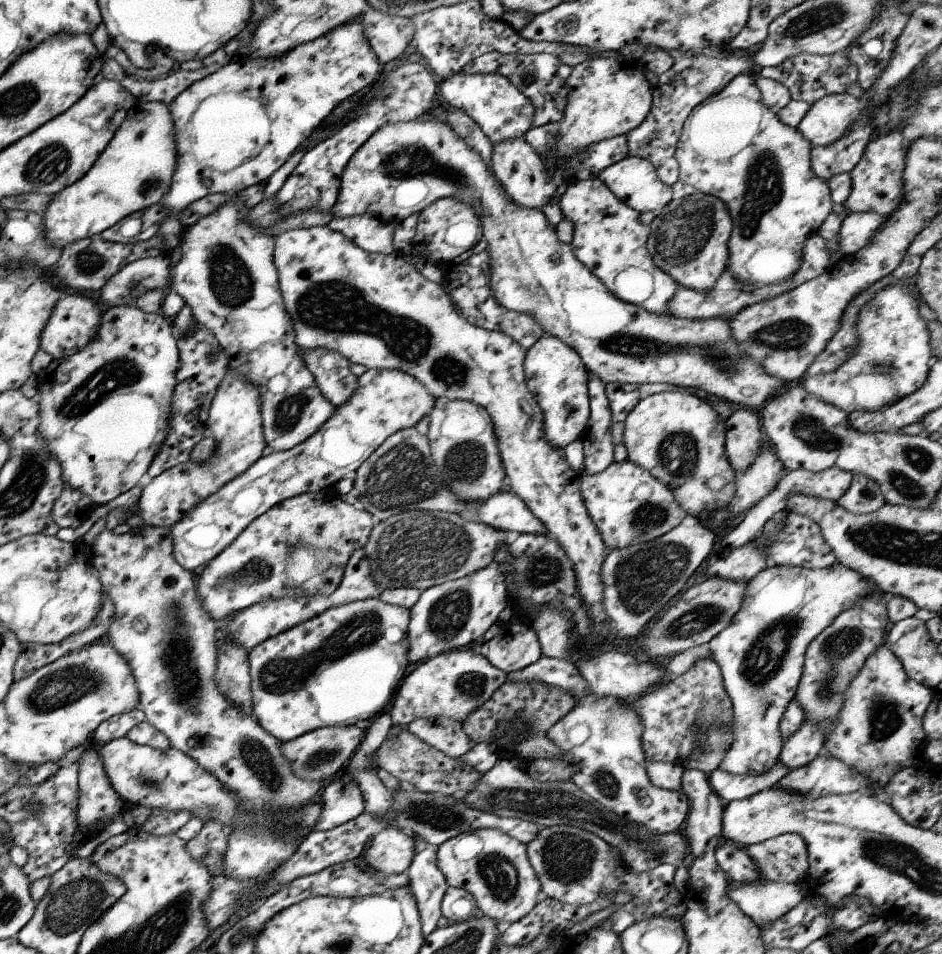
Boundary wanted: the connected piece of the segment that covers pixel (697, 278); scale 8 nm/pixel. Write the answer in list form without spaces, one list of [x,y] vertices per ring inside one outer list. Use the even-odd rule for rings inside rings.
[[[695,192],[680,199],[671,199],[647,229],[646,249],[659,270],[668,274],[679,287],[690,291],[713,289],[713,284],[727,268],[727,241],[732,229],[732,220],[720,200]]]

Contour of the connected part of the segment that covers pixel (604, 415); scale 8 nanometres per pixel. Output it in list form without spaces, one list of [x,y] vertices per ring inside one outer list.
[[[587,372],[590,414],[587,429],[580,439],[583,452],[581,472],[587,476],[605,471],[605,468],[614,462],[610,435],[611,413],[604,393],[604,384],[595,374]]]

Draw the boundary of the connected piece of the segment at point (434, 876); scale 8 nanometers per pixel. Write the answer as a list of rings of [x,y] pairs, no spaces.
[[[421,838],[414,840],[415,854],[404,874],[409,878],[409,888],[417,902],[420,930],[425,938],[437,928],[437,921],[441,917],[440,903],[448,885],[437,868],[437,847]]]

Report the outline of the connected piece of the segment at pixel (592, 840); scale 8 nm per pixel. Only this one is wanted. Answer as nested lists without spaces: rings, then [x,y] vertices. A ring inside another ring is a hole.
[[[573,825],[542,827],[525,848],[527,861],[541,884],[541,892],[560,904],[577,907],[603,899],[611,904],[615,895],[629,895],[629,900],[609,916],[616,935],[649,917],[678,920],[685,912],[687,902],[672,884],[676,869],[672,864],[661,863],[642,873],[631,871],[604,840],[588,830]]]

